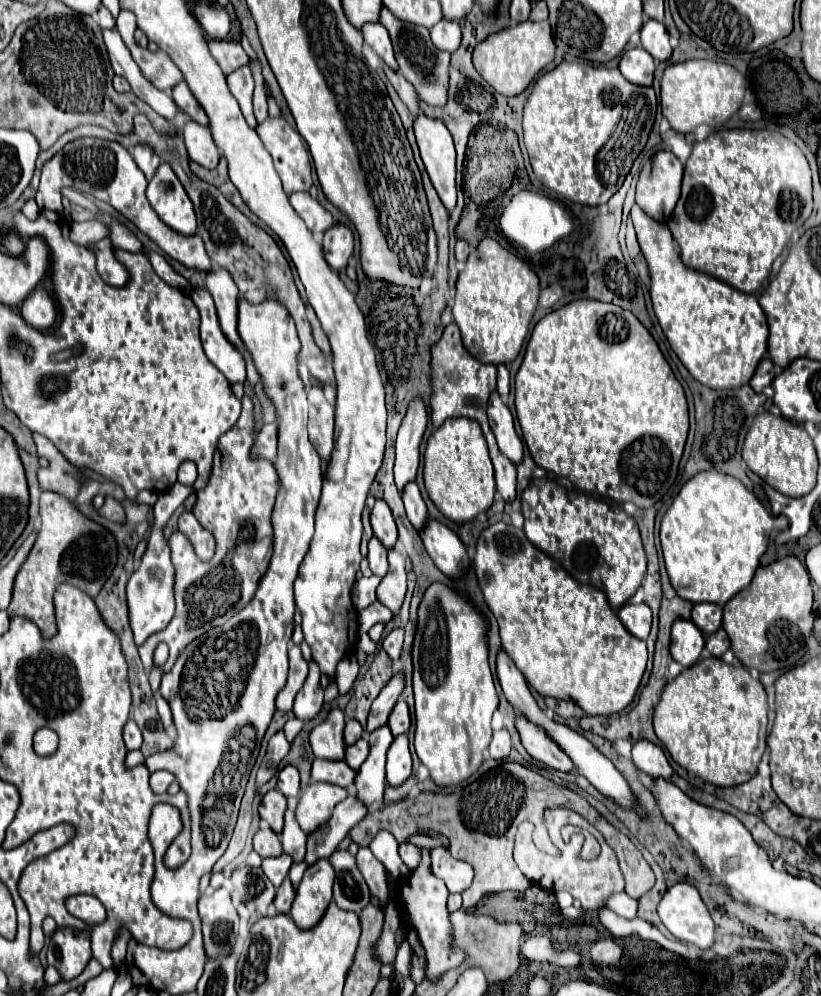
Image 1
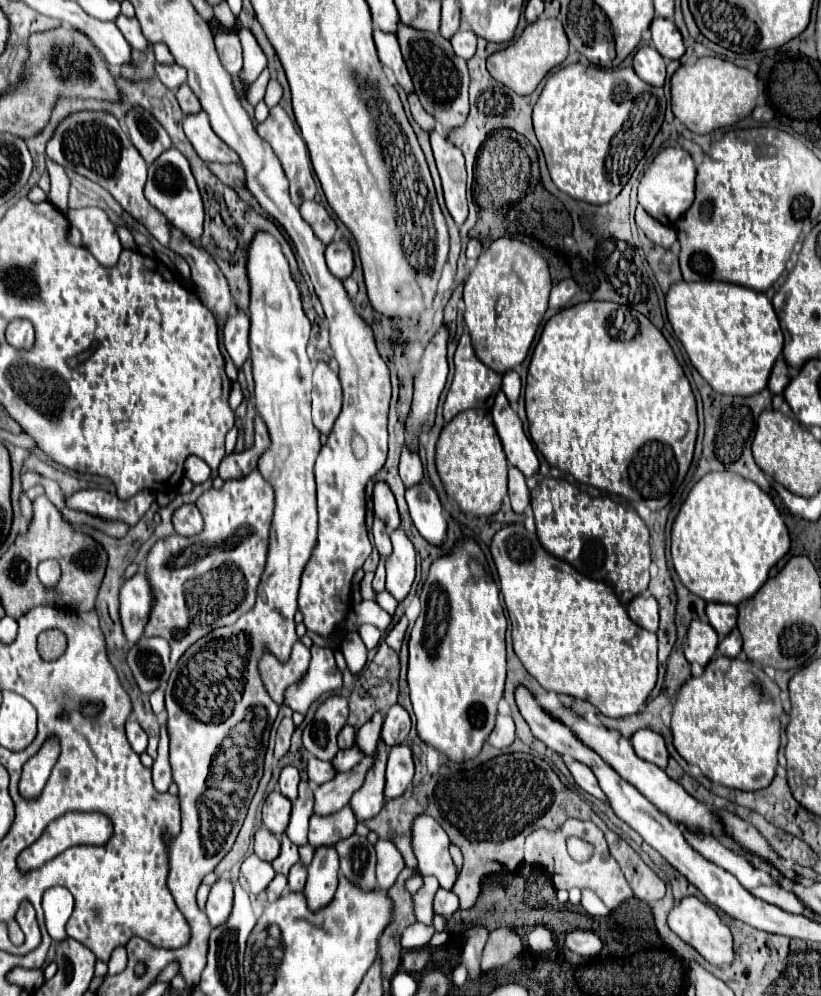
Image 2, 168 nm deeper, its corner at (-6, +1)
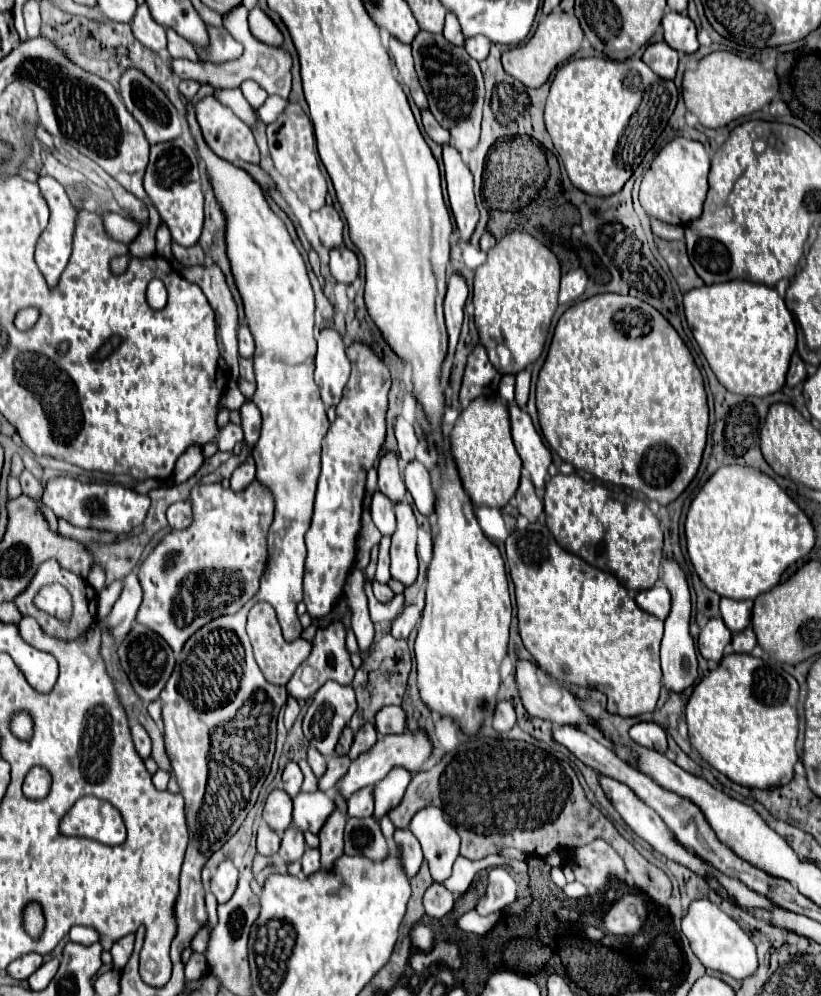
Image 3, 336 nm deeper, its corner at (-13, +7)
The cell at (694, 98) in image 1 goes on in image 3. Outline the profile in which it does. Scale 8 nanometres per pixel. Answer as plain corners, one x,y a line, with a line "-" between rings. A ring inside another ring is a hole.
714,51
706,55
696,71
686,71
682,81
682,95
690,113
698,117
704,127
726,127
730,121
760,111
778,93
778,77
764,69
758,61
742,59
730,51

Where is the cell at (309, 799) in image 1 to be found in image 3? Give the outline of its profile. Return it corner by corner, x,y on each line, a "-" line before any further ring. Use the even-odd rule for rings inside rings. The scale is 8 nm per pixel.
424,729
404,731
402,735
378,737
378,741
376,741
376,745
372,749
368,749
356,761
352,761
350,771
344,775
344,779
340,781
340,785
336,789
340,789
340,793
348,799
352,793
364,789
364,787
374,787
394,767
404,767
410,773
418,773
420,767
430,759
430,755
432,755
432,739
430,739
430,735

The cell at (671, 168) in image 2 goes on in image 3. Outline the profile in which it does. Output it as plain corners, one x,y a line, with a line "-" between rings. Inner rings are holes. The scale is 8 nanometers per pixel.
676,137
656,155
640,183
640,205
648,217
670,225
686,225
702,215
702,205
708,193
710,157
700,141

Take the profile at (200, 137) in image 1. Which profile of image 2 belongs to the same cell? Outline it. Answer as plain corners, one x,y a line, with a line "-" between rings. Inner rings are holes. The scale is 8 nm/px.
205,111
187,115
183,121
183,129
193,149
205,163
239,163
235,151
229,151
229,147
225,147
225,143
221,143
221,139
217,139
217,135
213,133

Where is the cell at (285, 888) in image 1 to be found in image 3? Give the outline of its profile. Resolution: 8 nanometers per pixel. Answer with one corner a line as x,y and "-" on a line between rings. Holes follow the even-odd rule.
306,847
306,853
302,857
302,871
304,871
304,875
308,877
308,875
312,875
312,873
316,873
320,869
322,869
322,865
320,865
320,851

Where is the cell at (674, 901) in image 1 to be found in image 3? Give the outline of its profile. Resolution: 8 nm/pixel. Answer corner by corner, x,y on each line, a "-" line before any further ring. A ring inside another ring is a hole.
700,899
690,905
690,909
686,911
686,915
682,919
682,931
688,937
694,955
700,959
700,963
704,967
730,975
734,979
746,979
756,973
756,969
758,969
756,945
734,919
730,919
726,913
722,913
708,899

